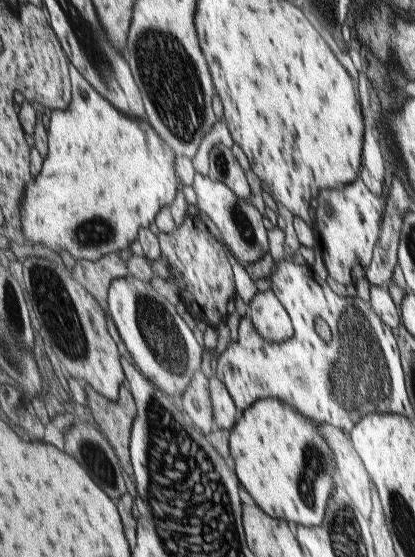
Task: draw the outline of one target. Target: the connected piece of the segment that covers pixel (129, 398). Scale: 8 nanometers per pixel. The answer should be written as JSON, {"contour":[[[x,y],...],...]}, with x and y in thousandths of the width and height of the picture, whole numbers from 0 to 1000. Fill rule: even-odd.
{"contour":[[[306,679],[292,697],[284,720],[253,715],[212,686],[195,684],[195,688],[210,702],[210,725],[217,731],[227,754],[272,799],[289,826],[301,829],[299,846],[306,844],[320,855],[311,797],[318,790],[318,765],[333,747],[333,731],[316,706]]]}

